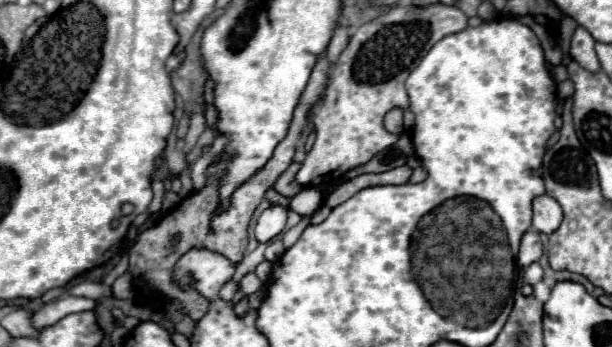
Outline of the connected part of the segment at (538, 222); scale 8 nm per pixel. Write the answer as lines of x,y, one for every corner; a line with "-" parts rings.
548,194
538,196
534,200
534,218
532,218
532,226
542,232
542,234
552,234
554,230
558,230
562,222
562,208
560,204
550,198

